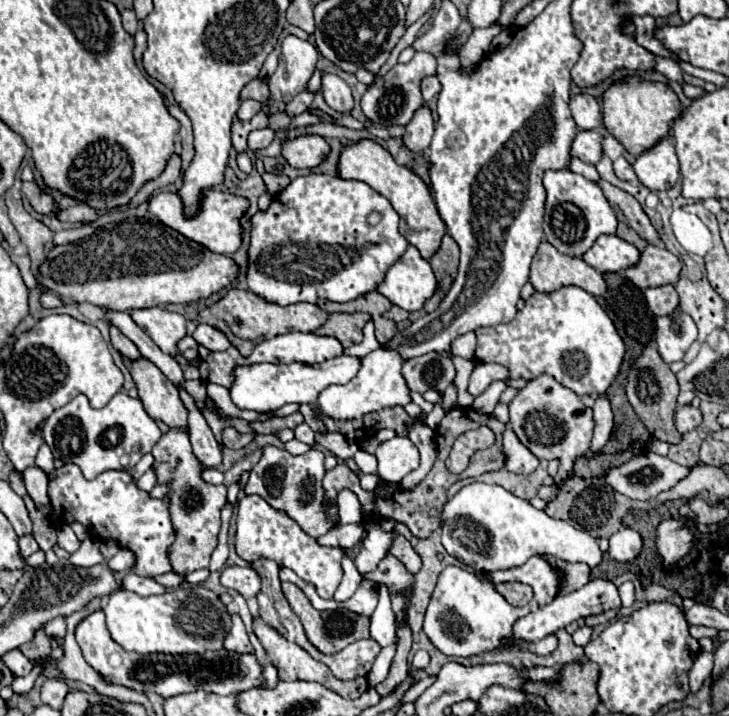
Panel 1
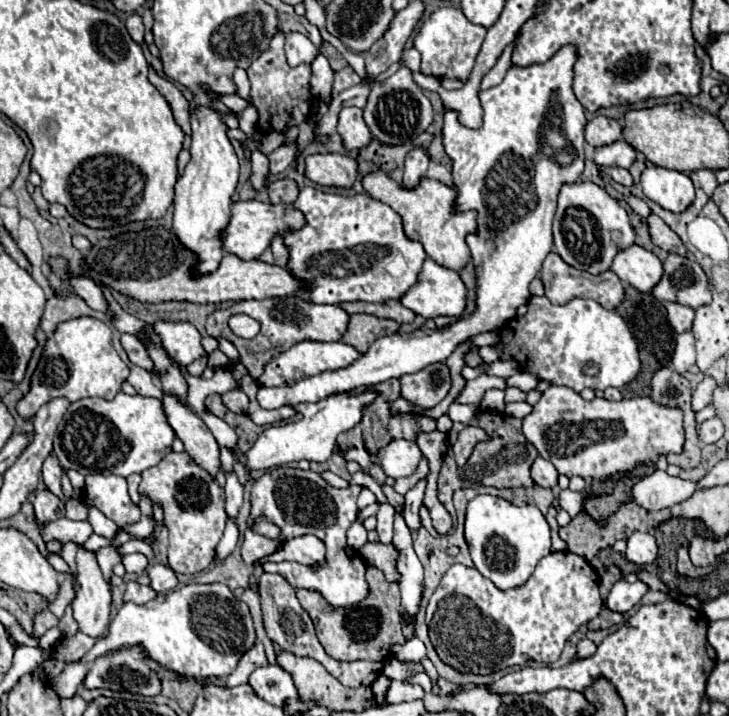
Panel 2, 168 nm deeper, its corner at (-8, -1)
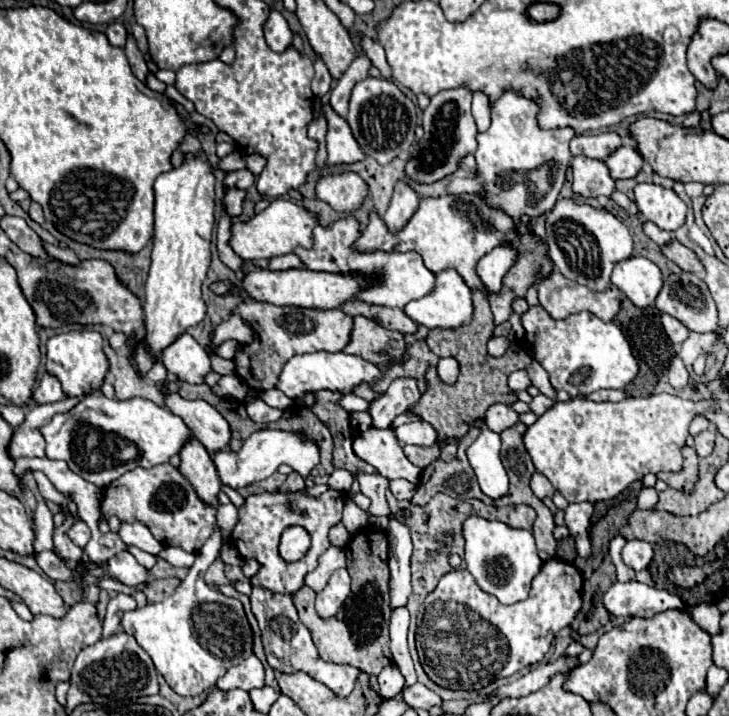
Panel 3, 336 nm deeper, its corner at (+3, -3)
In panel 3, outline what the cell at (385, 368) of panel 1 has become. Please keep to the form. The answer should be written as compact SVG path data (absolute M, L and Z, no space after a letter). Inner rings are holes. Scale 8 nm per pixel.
M263 428L259 432L253 432L241 446L239 452L217 452L213 458L219 478L223 484L231 486L231 488L241 488L241 486L249 486L253 482L265 480L271 474L277 472L277 468L281 464L289 464L295 472L299 472L301 476L309 476L309 472L319 464L319 446L315 444L315 440L307 438L303 432L287 432L287 430L269 430Z

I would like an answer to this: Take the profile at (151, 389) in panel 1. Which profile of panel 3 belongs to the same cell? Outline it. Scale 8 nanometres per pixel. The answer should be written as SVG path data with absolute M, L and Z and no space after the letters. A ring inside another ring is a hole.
M189 438L183 444L179 458L181 458L179 472L193 484L201 500L205 500L207 504L219 506L217 492L221 490L221 482L207 448L197 438Z

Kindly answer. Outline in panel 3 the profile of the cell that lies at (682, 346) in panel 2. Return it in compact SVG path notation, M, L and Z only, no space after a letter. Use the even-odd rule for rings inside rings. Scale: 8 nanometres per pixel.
M675 356L671 360L671 366L667 370L667 378L669 378L669 384L675 388L675 390L683 390L689 382L689 372L685 370L685 364L679 356Z

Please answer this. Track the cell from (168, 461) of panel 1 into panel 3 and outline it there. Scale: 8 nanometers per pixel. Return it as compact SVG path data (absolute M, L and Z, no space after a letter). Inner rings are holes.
M169 462L153 468L135 468L109 484L103 492L103 514L107 520L111 514L123 522L143 522L151 534L165 546L177 546L185 552L199 552L209 532L213 532L213 520L217 508L205 504L189 480Z

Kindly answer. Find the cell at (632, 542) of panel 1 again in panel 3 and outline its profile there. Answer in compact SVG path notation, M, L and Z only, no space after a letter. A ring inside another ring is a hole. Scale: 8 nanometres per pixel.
M629 540L623 548L623 562L631 566L635 572L649 566L653 558L653 546L645 540Z

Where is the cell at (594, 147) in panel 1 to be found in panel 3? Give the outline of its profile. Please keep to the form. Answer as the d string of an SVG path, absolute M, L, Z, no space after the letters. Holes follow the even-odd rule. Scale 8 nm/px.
M625 142L615 152L609 154L605 164L607 164L613 180L617 180L617 178L633 178L641 170L643 158L635 152L633 142Z

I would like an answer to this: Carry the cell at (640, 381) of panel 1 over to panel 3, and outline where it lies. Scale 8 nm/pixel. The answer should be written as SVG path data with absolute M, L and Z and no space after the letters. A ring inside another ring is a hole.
M683 446L683 468L679 472L659 472L657 478L665 480L671 488L689 492L697 480L697 452L691 446Z

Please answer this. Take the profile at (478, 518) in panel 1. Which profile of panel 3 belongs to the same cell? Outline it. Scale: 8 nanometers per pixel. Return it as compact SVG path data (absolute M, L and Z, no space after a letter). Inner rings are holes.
M469 516L463 522L465 538L465 562L467 570L477 580L479 588L493 594L503 604L525 600L531 582L539 573L543 561L539 558L535 538L531 530L513 528L501 520L487 520L483 516Z

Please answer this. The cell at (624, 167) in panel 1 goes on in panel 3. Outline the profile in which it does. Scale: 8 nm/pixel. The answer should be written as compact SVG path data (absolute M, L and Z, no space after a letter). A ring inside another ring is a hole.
M577 156L571 162L573 170L573 192L583 196L611 196L615 180L609 176L607 166L601 160Z

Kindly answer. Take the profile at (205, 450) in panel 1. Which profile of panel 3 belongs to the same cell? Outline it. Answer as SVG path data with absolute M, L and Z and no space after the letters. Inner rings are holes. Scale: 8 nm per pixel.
M215 526L209 540L197 552L195 564L169 598L125 612L121 618L123 632L137 638L139 646L151 656L157 672L181 696L197 696L211 690L227 668L253 654L253 634L247 616L243 620L241 602L223 596L203 580L221 546L221 530Z

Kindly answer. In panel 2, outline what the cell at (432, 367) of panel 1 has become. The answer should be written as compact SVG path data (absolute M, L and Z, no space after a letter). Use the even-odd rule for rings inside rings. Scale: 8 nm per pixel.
M444 362L430 364L414 374L404 374L400 382L400 396L420 408L434 408L446 398L450 390L450 374Z

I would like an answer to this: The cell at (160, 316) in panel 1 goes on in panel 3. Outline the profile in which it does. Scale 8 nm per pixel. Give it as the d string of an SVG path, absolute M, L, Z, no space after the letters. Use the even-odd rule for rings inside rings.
M181 334L173 344L161 350L161 362L165 368L189 384L201 384L205 374L211 372L209 356L203 346L191 334Z

